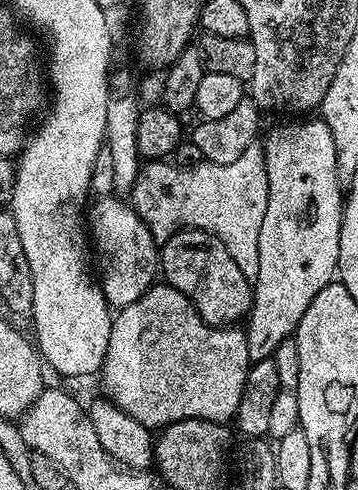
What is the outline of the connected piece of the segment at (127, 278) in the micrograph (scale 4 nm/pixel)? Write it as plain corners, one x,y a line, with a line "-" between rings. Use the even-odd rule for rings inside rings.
102,196
97,201
98,203
95,206
93,203
88,210
88,234
92,239
93,253
96,255
96,270
100,275
100,285
106,303
111,308
121,308
140,300
140,296
144,296
144,292
155,285
156,275
160,270
160,246
154,241
152,232
148,232
144,220
135,212
133,206
116,196

